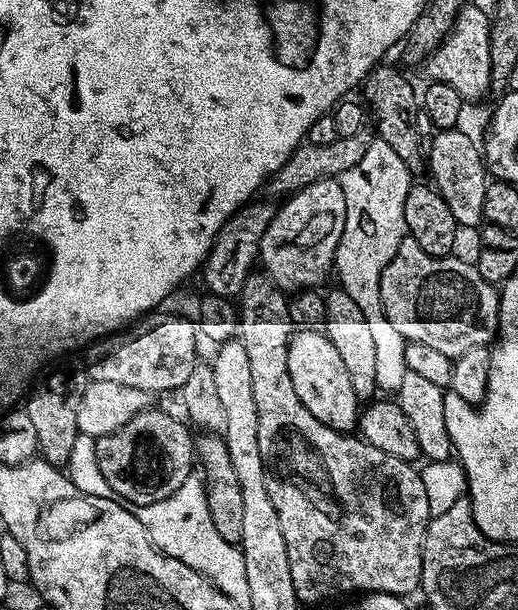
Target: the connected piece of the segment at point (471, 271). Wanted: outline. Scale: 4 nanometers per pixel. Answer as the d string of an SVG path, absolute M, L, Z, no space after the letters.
M408 236L399 244L391 264L383 268L379 296L387 320L395 324L406 343L427 344L451 359L467 348L489 346L497 337L499 294L494 283L483 280L476 265L452 256L431 256L419 244L413 246L413 238Z

